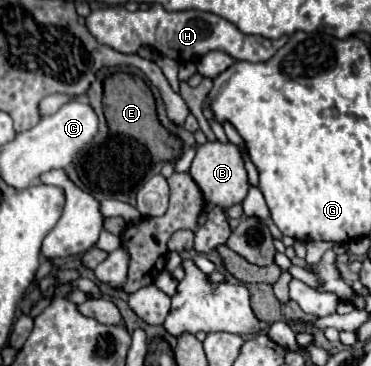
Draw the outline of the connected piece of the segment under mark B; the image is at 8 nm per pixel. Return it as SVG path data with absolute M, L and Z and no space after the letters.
M208 140L206 144L198 146L196 150L196 158L192 160L190 166L190 174L196 180L196 184L200 186L208 208L212 206L220 206L220 208L228 208L232 204L240 204L246 194L248 194L248 176L246 176L246 168L244 168L244 152L246 148L240 148L232 142L220 142L220 140Z

